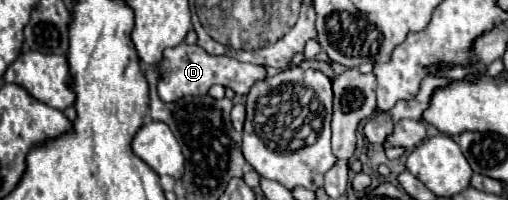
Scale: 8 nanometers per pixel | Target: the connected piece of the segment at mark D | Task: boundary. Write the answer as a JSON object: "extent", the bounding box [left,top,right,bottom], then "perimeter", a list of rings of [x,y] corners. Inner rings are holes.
{"extent":[159,44,265,102],"perimeter":[[[179,44],[175,48],[167,48],[163,52],[163,60],[159,64],[159,98],[163,102],[173,102],[175,98],[187,96],[187,94],[205,94],[213,84],[221,84],[225,88],[233,88],[237,94],[247,94],[251,86],[265,78],[265,68],[257,64],[245,64],[229,56],[211,56],[197,44]]]}

